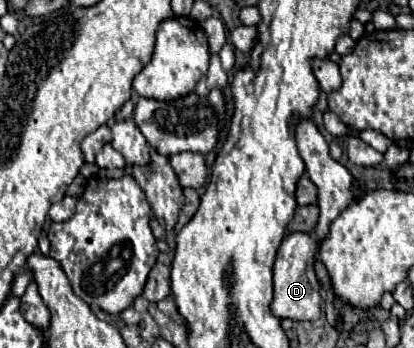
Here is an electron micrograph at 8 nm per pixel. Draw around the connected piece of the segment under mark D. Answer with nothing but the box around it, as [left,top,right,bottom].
[271,233,321,321]

